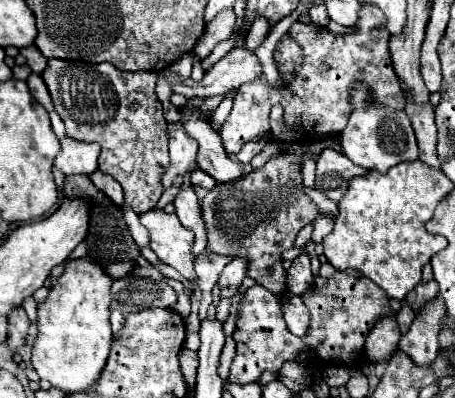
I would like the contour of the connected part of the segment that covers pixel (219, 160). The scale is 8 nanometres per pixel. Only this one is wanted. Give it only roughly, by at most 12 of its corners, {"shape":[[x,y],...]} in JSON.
{"shape":[[183,115],[199,143],[199,169],[219,183],[241,179],[243,165],[223,151],[207,121]]}

